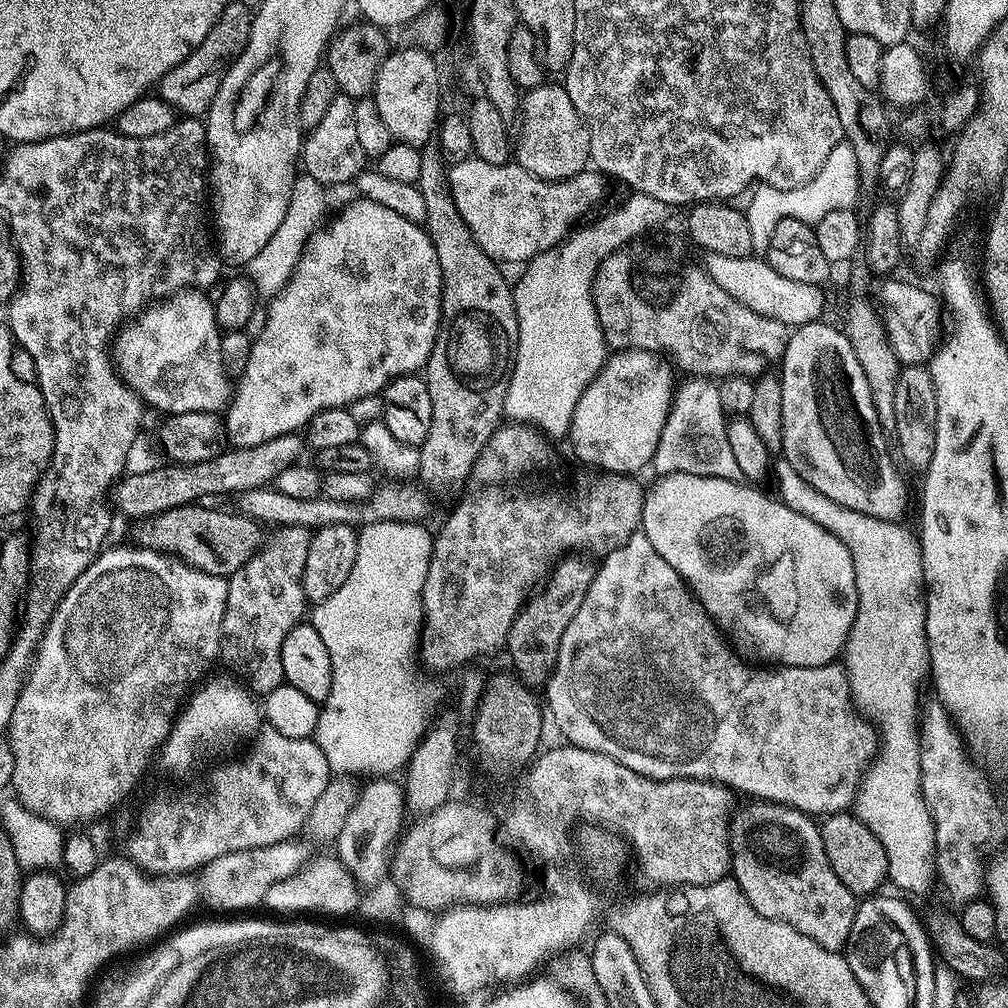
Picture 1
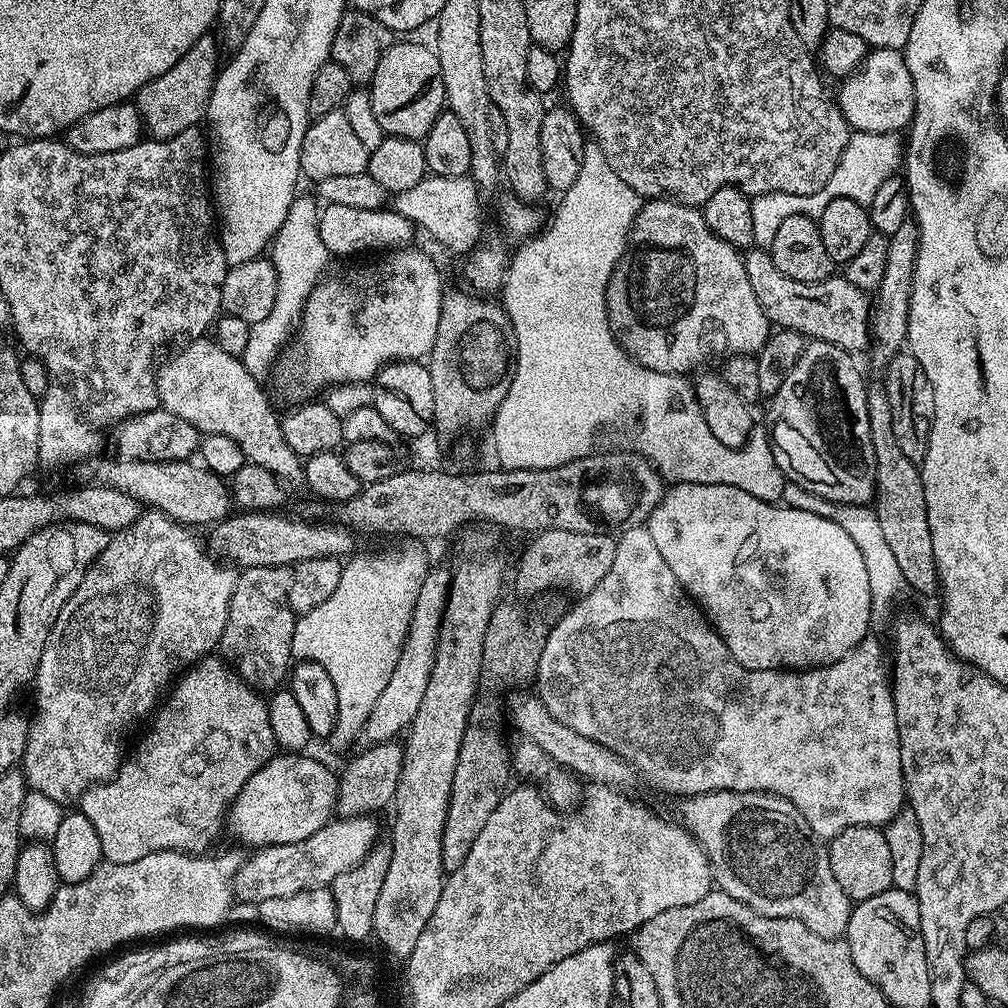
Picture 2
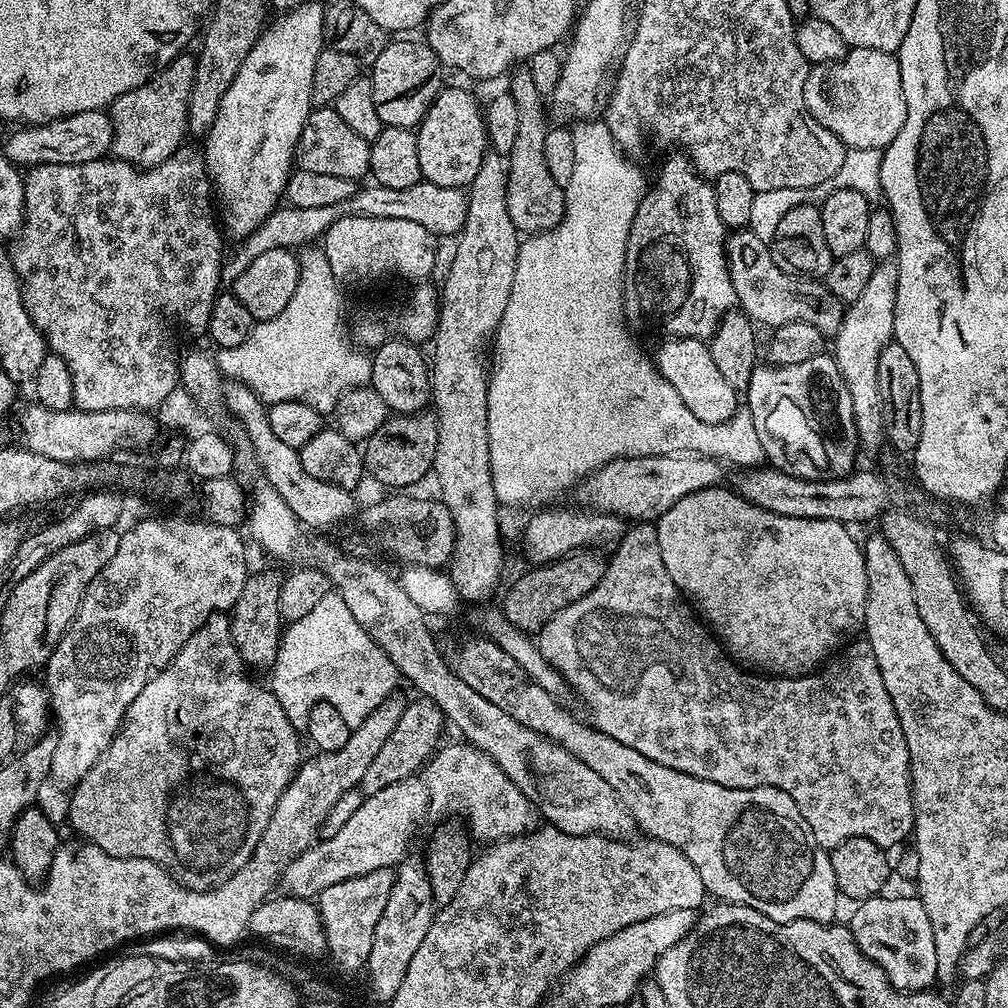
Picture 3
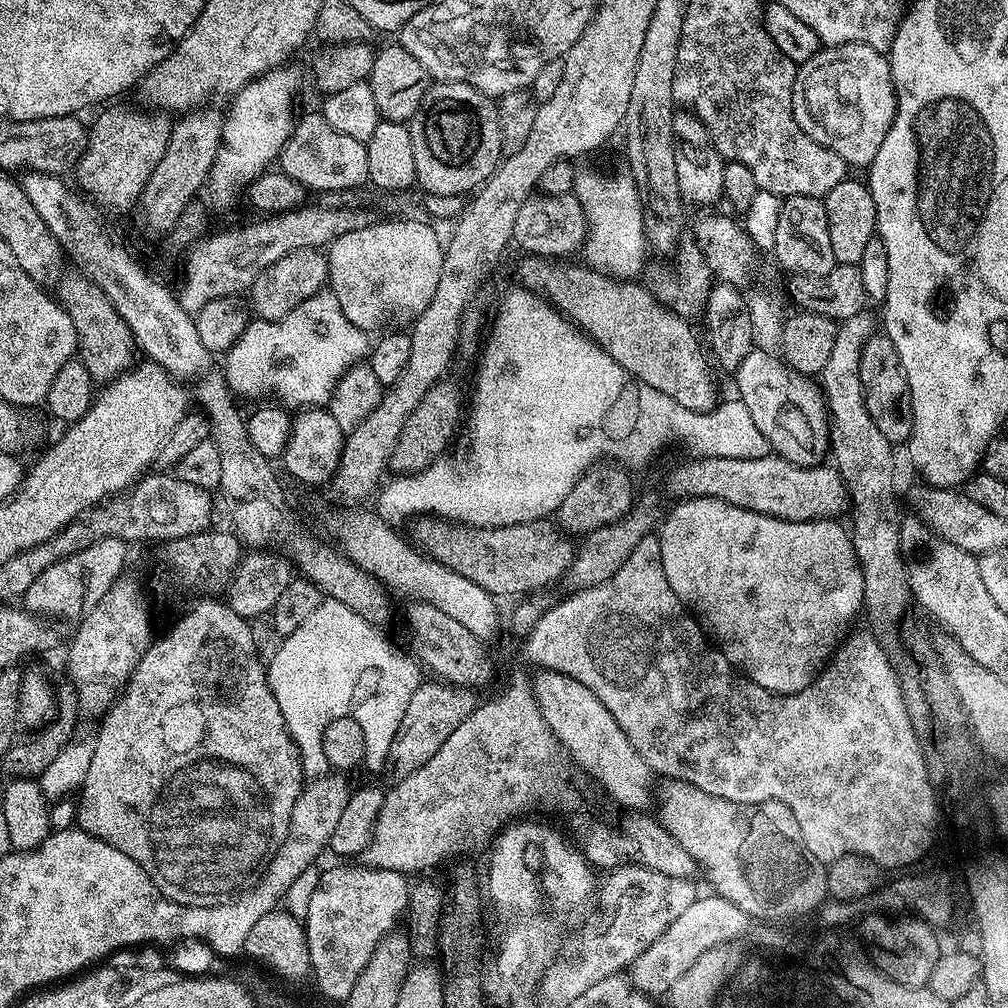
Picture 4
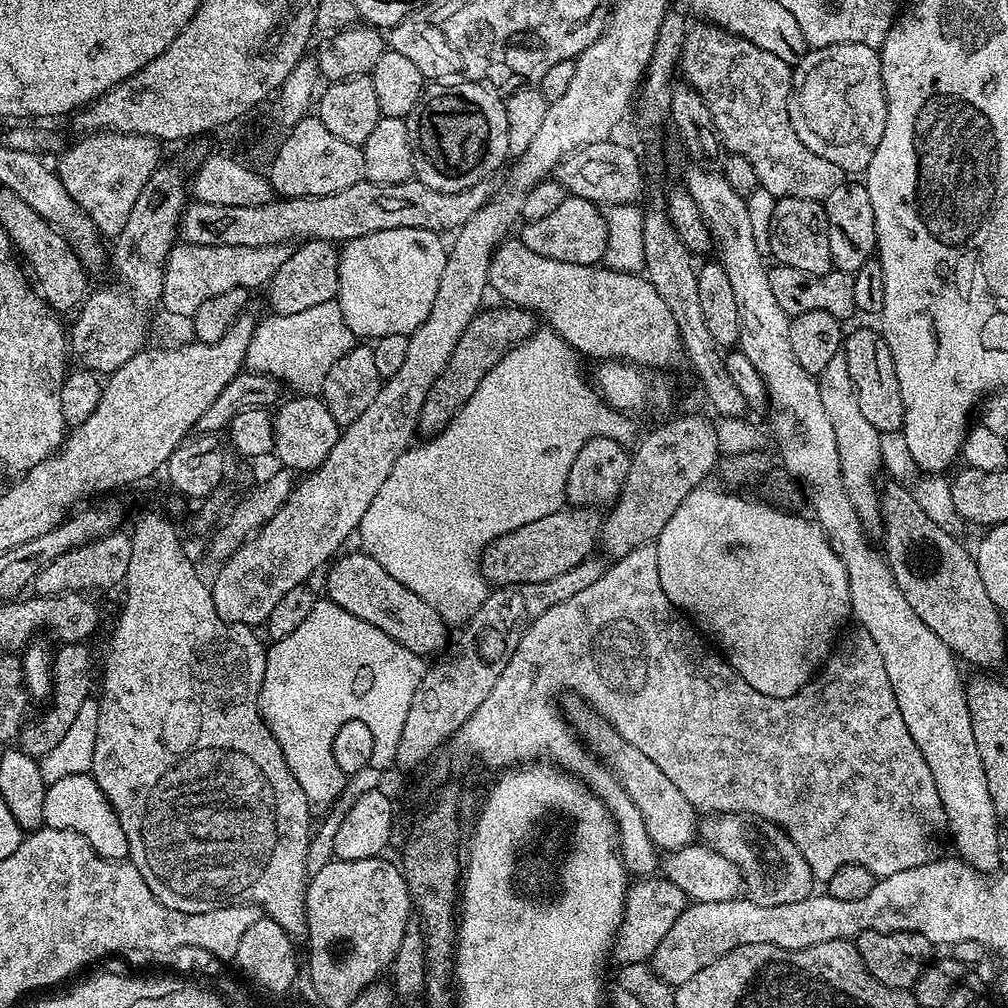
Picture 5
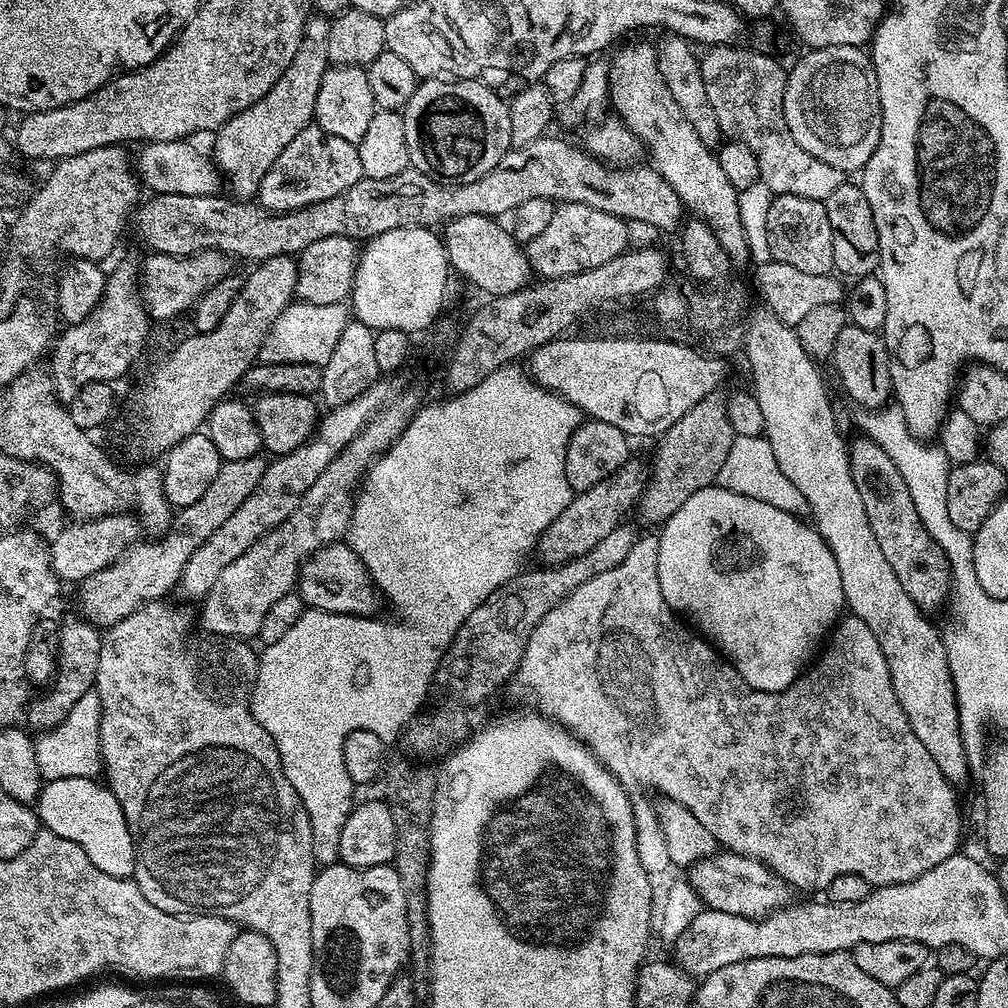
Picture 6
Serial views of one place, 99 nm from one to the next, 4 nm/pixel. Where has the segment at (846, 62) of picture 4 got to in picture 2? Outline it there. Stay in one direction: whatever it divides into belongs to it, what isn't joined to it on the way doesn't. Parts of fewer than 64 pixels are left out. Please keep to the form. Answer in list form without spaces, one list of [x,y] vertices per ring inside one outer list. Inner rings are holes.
[[[872,48],[862,66],[852,76],[839,81],[840,93],[835,103],[844,115],[849,129],[858,132],[895,132],[907,129],[916,109],[914,82],[898,48]]]

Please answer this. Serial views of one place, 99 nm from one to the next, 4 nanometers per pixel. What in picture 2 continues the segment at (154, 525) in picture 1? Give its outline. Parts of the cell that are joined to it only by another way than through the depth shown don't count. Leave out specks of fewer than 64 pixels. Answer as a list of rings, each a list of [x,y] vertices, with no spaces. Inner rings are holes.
[[[240,510],[230,514],[209,531],[212,533],[206,539],[207,551],[240,570],[258,566],[287,568],[310,558],[348,558],[357,551],[357,537],[351,528],[335,522],[320,524],[324,522],[313,522],[308,518],[295,520],[292,516],[280,514],[276,510]]]

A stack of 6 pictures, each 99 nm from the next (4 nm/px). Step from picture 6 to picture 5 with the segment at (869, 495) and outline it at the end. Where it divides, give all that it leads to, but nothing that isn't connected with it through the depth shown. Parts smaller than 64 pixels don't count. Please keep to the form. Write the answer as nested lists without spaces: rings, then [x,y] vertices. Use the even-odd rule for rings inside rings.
[[[900,484],[883,485],[880,488],[880,523],[884,548],[882,555],[888,562],[888,568],[894,574],[898,590],[902,590],[902,598],[910,602],[910,610],[946,642],[953,653],[961,661],[969,660],[972,664],[1000,664],[1004,660],[1004,624],[999,608],[990,602],[990,594],[986,594],[986,586],[982,586],[982,574],[978,574],[973,553],[968,552],[959,543],[957,537],[950,535],[938,522],[930,522],[926,510],[918,502],[914,502],[911,487]]]

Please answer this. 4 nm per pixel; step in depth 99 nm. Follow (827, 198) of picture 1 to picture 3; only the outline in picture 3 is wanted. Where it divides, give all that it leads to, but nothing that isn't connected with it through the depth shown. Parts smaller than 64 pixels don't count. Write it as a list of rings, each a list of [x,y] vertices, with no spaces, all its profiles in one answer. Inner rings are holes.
[[[849,148],[844,153],[842,166],[838,166],[838,174],[834,174],[832,180],[822,182],[813,188],[783,188],[782,190],[762,190],[756,193],[748,228],[754,234],[758,234],[758,238],[770,242],[774,238],[774,230],[778,230],[778,222],[782,222],[782,214],[786,214],[786,210],[794,210],[794,206],[803,204],[819,205],[836,188],[838,190],[858,190],[858,194],[862,194],[870,202],[875,201],[875,196],[881,195],[880,175],[882,174],[883,157],[883,151],[878,148],[870,150]]]

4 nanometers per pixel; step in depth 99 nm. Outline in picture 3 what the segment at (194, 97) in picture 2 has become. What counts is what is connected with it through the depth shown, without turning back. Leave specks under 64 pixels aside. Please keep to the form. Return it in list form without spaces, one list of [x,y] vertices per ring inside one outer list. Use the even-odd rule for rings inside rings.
[[[181,54],[176,56],[169,64],[155,72],[149,80],[146,80],[142,86],[138,86],[134,90],[130,90],[126,94],[122,94],[110,106],[110,115],[112,117],[112,150],[111,155],[118,160],[124,160],[127,164],[133,164],[135,168],[153,168],[162,162],[166,162],[166,158],[170,158],[185,143],[184,136],[188,129],[188,107],[190,106],[190,90],[194,86],[194,74],[196,73],[196,56],[190,54]]]

